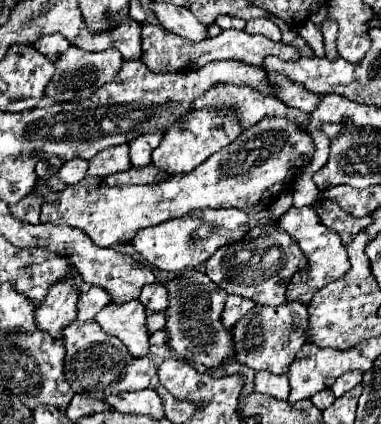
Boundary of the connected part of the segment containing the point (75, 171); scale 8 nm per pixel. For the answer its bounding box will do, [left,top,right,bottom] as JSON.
[59,158,87,184]

